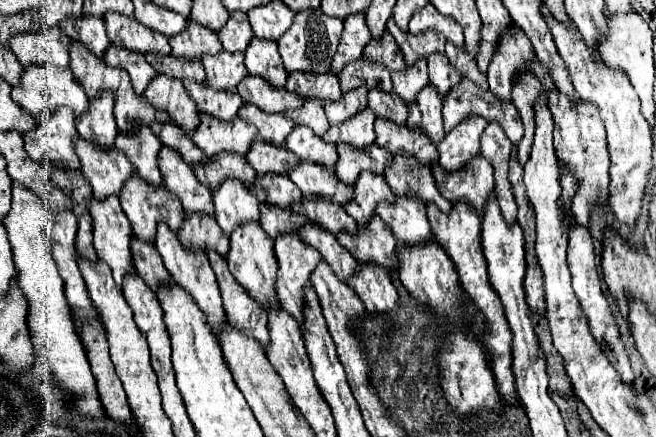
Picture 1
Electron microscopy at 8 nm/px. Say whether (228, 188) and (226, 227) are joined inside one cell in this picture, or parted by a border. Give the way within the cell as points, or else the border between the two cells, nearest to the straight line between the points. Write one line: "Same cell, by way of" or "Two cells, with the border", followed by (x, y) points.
Same cell, by way of (231, 209), (231, 223)

